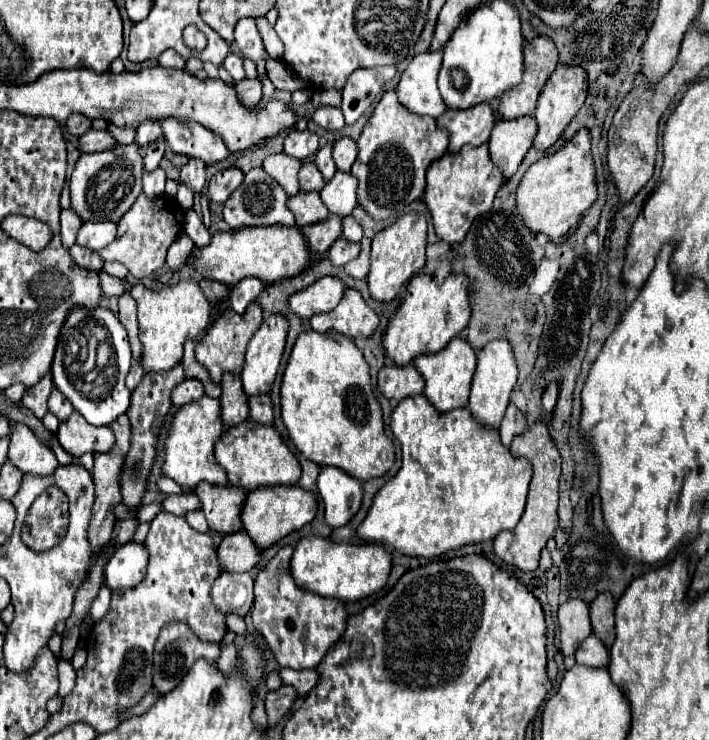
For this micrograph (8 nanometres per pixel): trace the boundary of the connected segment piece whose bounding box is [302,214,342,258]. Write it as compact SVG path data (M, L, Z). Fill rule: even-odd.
M328 216L328 220L322 220L320 224L310 224L308 228L302 228L310 250L322 258L334 240L342 236L342 218L340 216Z

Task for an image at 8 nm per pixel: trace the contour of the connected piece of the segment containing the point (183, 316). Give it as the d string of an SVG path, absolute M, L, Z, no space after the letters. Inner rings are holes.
M100 270L100 284L105 296L119 297L124 292L128 292L136 304L138 304L138 326L140 326L140 342L144 346L144 356L142 356L142 366L146 372L158 372L158 370L168 370L180 364L182 360L182 346L186 338L196 336L200 330L204 330L210 324L210 304L200 292L200 286L196 280L180 280L172 286L164 286L160 290L146 288L144 284L126 284L120 278L114 278Z

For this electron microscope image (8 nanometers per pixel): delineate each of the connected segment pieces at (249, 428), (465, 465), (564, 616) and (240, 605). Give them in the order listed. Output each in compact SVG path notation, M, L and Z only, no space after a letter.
M246 420L244 424L228 428L220 440L216 442L214 456L218 464L228 472L228 480L232 486L240 486L246 490L254 490L258 486L270 486L270 484L298 484L300 480L300 462L294 456L294 452L286 446L282 436L274 426L256 424L252 420Z
M424 394L400 400L392 412L390 428L402 446L402 468L378 490L368 516L358 528L360 538L386 544L394 552L410 558L434 558L452 548L486 542L498 532L512 530L518 524L526 506L532 464L526 458L512 456L510 448L500 442L498 430L480 428L480 424L468 416L468 408L456 408L448 414L438 412Z
M566 600L560 604L560 650L564 656L574 654L576 648L592 634L588 606L590 604L584 604L584 600Z
M224 572L214 588L212 588L212 602L216 604L218 610L222 610L224 614L240 614L240 616L246 616L246 612L252 608L252 602L254 602L254 580L250 578L248 572L244 574L238 574L238 572Z

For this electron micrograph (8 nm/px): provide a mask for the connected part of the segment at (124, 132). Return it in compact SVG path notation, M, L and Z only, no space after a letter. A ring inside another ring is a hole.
M110 124L108 130L112 130L112 134L116 136L116 140L120 144L132 144L134 142L134 128L120 128L116 124Z

